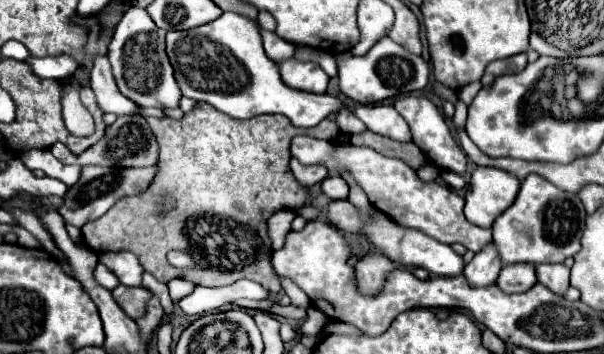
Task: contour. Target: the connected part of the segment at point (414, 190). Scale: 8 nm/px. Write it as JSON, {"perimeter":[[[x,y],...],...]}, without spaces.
{"perimeter":[[[296,136],[292,140],[292,156],[298,158],[302,164],[326,164],[330,176],[338,176],[342,170],[350,170],[356,182],[368,194],[370,204],[392,220],[396,220],[400,226],[416,228],[444,244],[460,242],[472,252],[480,252],[486,244],[492,242],[492,230],[478,228],[464,218],[464,198],[460,198],[454,190],[438,182],[420,182],[416,172],[396,158],[382,156],[366,146],[332,146],[328,140],[318,140],[310,136]]]}

